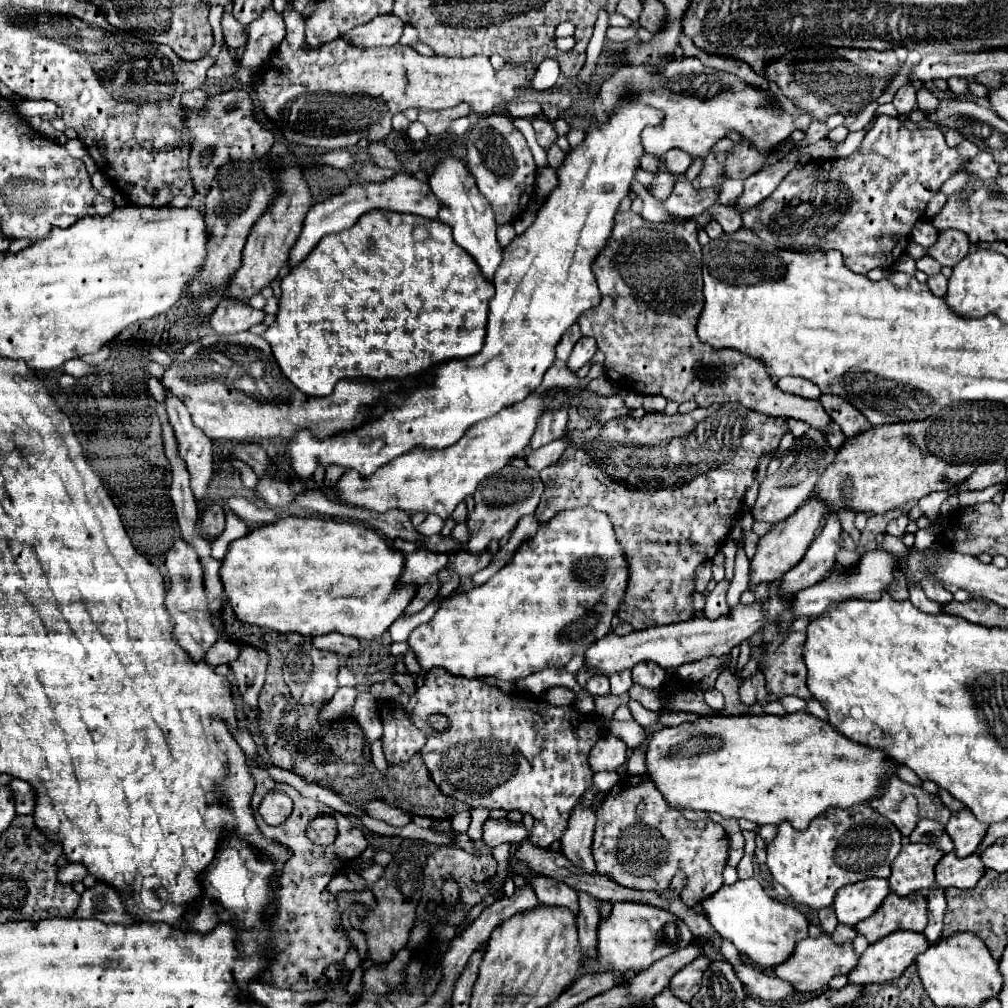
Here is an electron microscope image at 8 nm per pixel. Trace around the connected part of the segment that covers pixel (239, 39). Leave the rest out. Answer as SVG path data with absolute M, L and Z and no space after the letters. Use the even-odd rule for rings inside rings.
M225 14L223 16L223 36L225 36L225 44L233 50L241 50L247 42L247 34L245 34L245 28L235 20L231 18L231 14Z

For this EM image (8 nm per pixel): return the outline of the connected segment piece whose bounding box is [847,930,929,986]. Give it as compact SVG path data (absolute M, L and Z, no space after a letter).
M899 930L893 932L881 940L877 940L875 944L869 944L867 950L863 952L863 956L859 958L857 966L847 974L849 984L881 984L881 982L889 982L895 980L897 976L903 974L903 970L907 966L913 964L915 956L925 952L925 948L929 946L929 942L925 940L925 936L921 932L907 932L907 930Z

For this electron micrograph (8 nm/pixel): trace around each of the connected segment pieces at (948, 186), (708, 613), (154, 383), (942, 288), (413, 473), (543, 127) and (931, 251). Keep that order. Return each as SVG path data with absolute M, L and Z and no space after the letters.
M959 170L943 184L939 192L945 195L960 192L964 188L968 178L969 174L966 170Z
M711 592L707 594L707 604L705 604L705 618L709 620L715 620L715 618L721 618L725 614L729 614L729 606L725 602L725 592Z
M151 377L149 382L147 382L147 391L153 395L157 402L165 404L165 392L159 379Z
M935 274L935 276L931 276L931 278L927 280L927 284L929 284L929 288L931 288L931 292L933 292L935 296L943 298L943 296L947 294L947 278L945 278L943 274Z
M559 390L549 396L531 394L525 398L525 402L517 402L517 406L509 406L485 422L477 422L477 426L471 426L459 442L445 450L421 450L421 446L415 446L409 450L409 454L403 454L401 458L381 466L369 478L359 476L355 470L347 470L335 488L345 502L375 512L399 508L411 514L437 514L446 521L455 506L465 496L471 496L471 490L475 490L483 478L499 472L509 464L509 460L517 458L525 450L535 432L539 416L545 410L561 410L567 396L569 390Z
M535 118L533 120L533 128L535 128L535 134L537 134L537 142L541 148L549 148L551 144L555 144L555 138L557 138L557 132L553 130L551 122L549 120L541 120L541 118Z
M943 230L939 232L939 240L927 248L927 254L933 256L941 266L953 268L967 256L969 246L969 238L965 238L965 234L959 234L959 230Z

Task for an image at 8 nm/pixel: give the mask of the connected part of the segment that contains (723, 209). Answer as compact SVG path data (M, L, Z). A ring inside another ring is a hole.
M713 204L713 206L709 206L707 216L711 216L713 220L717 220L717 222L723 226L723 230L727 230L727 232L731 232L731 230L735 232L735 230L741 228L741 216L739 216L739 212L737 212L735 208L731 208L731 206Z

